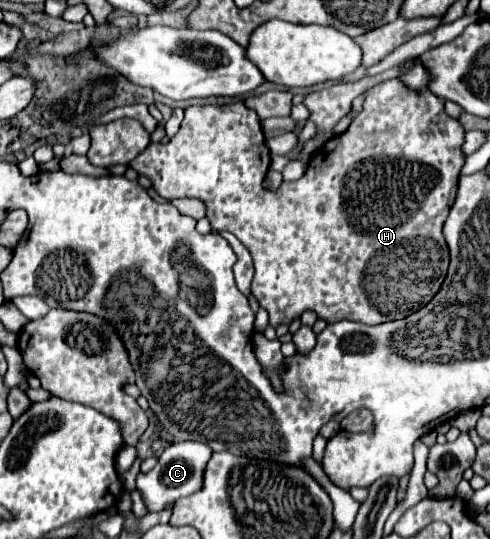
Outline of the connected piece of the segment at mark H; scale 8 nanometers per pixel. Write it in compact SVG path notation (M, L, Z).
M391 79L383 81L365 93L363 101L363 111L353 119L349 129L335 139L327 139L317 151L313 151L307 171L303 173L301 179L297 181L283 181L283 185L277 191L265 191L261 187L267 171L269 171L269 149L265 145L261 121L255 111L245 107L243 101L235 101L229 105L191 105L185 109L185 119L181 123L181 129L169 139L169 143L151 143L143 153L139 153L131 167L139 175L147 175L153 181L155 191L161 197L167 199L177 199L177 197L197 197L207 205L207 219L211 221L211 227L215 231L229 231L233 233L251 253L253 265L255 265L255 277L251 283L251 293L257 297L259 305L267 309L269 313L269 325L277 329L279 325L289 325L293 319L301 317L305 311L315 311L319 319L327 323L337 323L343 319L349 321L359 321L365 325L377 325L377 323L387 323L395 319L405 319L407 315L419 311L425 307L439 291L447 267L449 267L449 247L447 241L443 241L443 223L449 215L451 205L455 203L457 195L457 181L459 173L465 163L465 155L461 151L463 145L463 127L457 119L447 117L445 113L445 101L433 95L427 89L421 91L411 91L401 79Z

